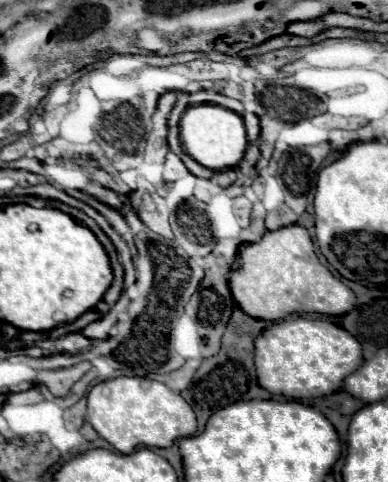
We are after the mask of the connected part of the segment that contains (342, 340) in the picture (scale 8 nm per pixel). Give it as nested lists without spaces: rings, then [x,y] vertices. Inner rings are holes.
[[[296,317],[274,323],[266,333],[256,337],[256,375],[260,387],[288,399],[312,399],[338,391],[346,379],[362,363],[362,345],[346,329],[324,321]]]

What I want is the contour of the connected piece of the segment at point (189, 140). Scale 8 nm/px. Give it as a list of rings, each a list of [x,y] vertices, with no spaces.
[[[210,103],[190,105],[186,109],[186,113],[180,119],[180,141],[182,141],[182,149],[192,159],[196,159],[200,165],[212,171],[236,167],[240,159],[244,157],[244,151],[248,145],[246,127],[244,127],[242,117],[226,107],[210,105]]]

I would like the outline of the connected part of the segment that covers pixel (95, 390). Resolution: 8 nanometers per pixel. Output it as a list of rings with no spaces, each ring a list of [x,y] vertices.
[[[116,377],[98,383],[88,393],[88,421],[116,451],[132,453],[138,447],[170,447],[176,439],[196,433],[196,415],[184,397],[160,381]]]

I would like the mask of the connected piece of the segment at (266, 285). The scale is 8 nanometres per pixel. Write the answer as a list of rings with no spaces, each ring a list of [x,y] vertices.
[[[300,225],[268,231],[258,243],[242,245],[228,285],[240,309],[264,321],[276,321],[290,313],[346,315],[356,305],[356,295],[318,261],[312,239]]]

